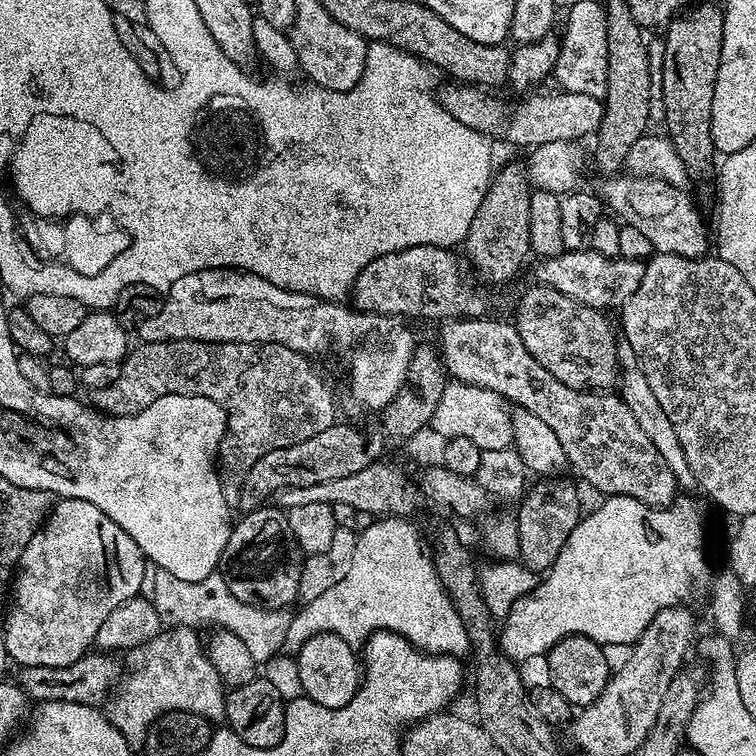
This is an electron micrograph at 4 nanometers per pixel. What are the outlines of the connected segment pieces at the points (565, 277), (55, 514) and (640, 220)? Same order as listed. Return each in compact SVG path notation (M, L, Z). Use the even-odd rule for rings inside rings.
M565 250L559 256L549 256L541 259L539 263L540 269L537 270L535 277L539 283L574 298L578 304L601 310L619 309L624 305L630 294L638 290L645 266L645 261L642 260L613 258L591 250L582 252Z
M57 499L48 513L48 519L34 538L26 542L26 550L22 550L14 576L14 591L10 596L12 609L8 612L8 625L2 632L9 661L20 668L70 666L78 662L95 645L98 630L106 618L110 618L112 611L141 595L140 587L146 584L144 564L146 557L130 534L123 532L106 514L102 514L98 506L85 500Z
M635 174L609 175L604 182L602 196L607 207L621 221L638 224L638 231L650 238L656 252L678 254L695 260L709 251L709 229L708 232L704 229L699 210L692 205L691 198L684 194L686 192L681 187L672 187L664 180Z

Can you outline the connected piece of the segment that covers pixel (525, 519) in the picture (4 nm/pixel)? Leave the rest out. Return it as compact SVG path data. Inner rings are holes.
M544 478L525 491L519 501L520 513L515 513L514 519L520 530L519 559L529 570L547 570L558 558L562 546L566 546L566 538L574 534L574 526L582 518L580 512L580 496L576 488L564 478Z

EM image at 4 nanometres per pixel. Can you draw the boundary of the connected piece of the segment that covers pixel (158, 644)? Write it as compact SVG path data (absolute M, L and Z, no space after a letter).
M168 626L157 633L154 638L150 638L142 645L133 647L127 653L127 655L129 654L128 677L125 680L123 677L115 691L107 697L106 715L109 722L127 738L129 744L133 746L143 745L144 738L148 734L148 727L165 712L193 712L203 716L209 722L225 719L226 685L223 678L219 676L218 670L211 664L205 641L202 638L200 641L200 636L196 632L199 631L192 626Z

